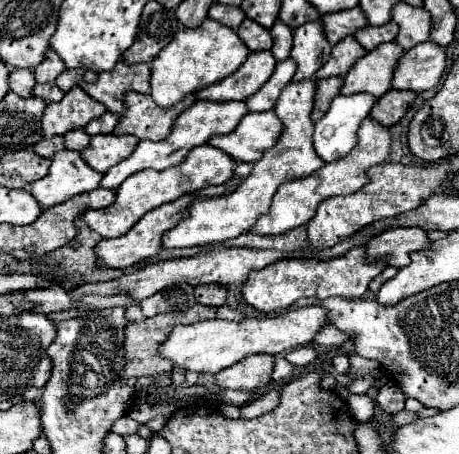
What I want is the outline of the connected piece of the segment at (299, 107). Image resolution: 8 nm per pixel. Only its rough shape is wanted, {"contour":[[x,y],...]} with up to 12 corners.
{"contour":[[314,79],[290,83],[278,143],[234,193],[194,197],[164,249],[246,233],[282,181],[324,165],[312,147]]}

